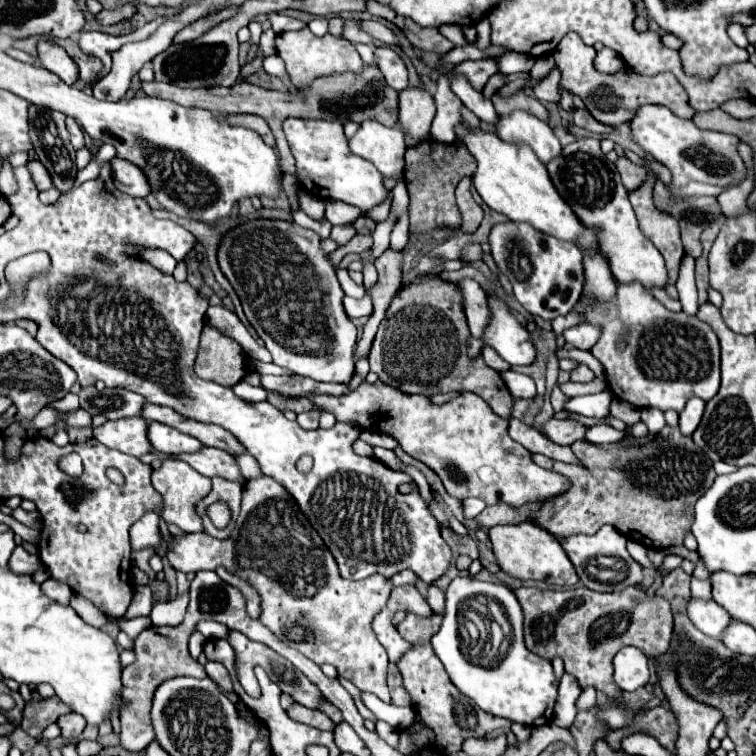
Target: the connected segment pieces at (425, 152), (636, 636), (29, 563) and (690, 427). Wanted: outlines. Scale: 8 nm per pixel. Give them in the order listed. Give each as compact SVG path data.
M424 140L420 146L412 146L406 150L406 186L410 194L410 238L420 232L428 232L436 226L460 228L460 212L454 200L456 184L464 176L472 176L476 170L476 160L472 160L470 152L464 150L464 144L440 144L434 140Z
M584 586L570 590L518 588L516 596L524 610L526 646L548 660L560 656L566 672L572 674L582 688L594 686L610 700L620 698L620 690L616 690L612 680L612 658L620 648L632 644L647 657L656 658L670 646L670 604L662 596L648 598L640 588L630 586L610 594L592 592Z
M16 548L12 558L10 558L10 568L16 574L34 574L40 568L40 558L28 554L24 548Z
M690 398L688 404L684 406L684 412L680 412L680 430L686 436L690 436L698 428L702 414L704 414L704 402L700 398Z

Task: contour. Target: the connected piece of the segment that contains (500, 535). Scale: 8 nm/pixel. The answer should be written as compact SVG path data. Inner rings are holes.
M524 522L518 526L494 526L488 534L498 566L506 574L520 580L542 580L554 586L574 586L578 582L572 562L568 560L568 556L564 556L560 542L548 530L532 522Z

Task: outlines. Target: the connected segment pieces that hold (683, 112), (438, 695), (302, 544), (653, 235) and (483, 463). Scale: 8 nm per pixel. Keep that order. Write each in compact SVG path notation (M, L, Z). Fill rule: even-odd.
M564 38L556 52L554 52L554 60L556 66L562 74L560 78L560 86L576 96L580 96L588 108L588 112L602 124L608 126L620 126L624 122L630 122L636 112L640 110L640 106L644 104L664 104L668 108L672 108L672 112L676 112L676 116L680 118L692 118L696 114L696 110L688 104L688 94L684 90L684 86L680 84L680 94L678 94L678 80L676 76L664 72L658 76L640 76L638 72L634 72L632 68L620 68L614 74L602 74L594 68L594 56L596 50L592 46L586 46L580 38Z
M406 614L406 618L396 626L400 636L412 644L412 648L398 660L398 670L402 674L404 680L404 688L412 698L412 708L416 710L418 716L424 718L424 722L434 730L436 734L436 748L444 754L454 754L460 750L462 742L466 738L480 738L486 732L492 732L496 728L510 728L510 720L506 718L496 718L488 712L484 712L482 708L476 708L476 704L472 704L472 700L468 700L468 696L464 696L448 678L448 674L444 672L444 666L440 664L440 660L436 658L436 654L432 652L430 646L430 638L438 632L442 622L440 614L432 614L430 618L422 618L416 614Z
M260 476L244 484L240 516L236 520L236 528L226 540L218 540L208 534L172 536L172 546L166 550L166 558L178 572L184 574L198 570L216 570L220 564L230 572L236 572L236 576L248 580L258 588L262 596L260 622L270 628L284 644L300 650L316 664L332 664L338 674L350 680L360 692L372 692L380 700L390 702L390 692L386 686L388 656L372 632L372 618L386 604L388 592L392 590L390 580L380 574L356 582L344 580L338 574L334 556L328 552L318 532L308 524L308 518L300 512L296 500L288 494L288 490L276 480Z
M646 170L646 180L630 192L630 202L634 206L636 218L640 222L640 230L644 236L654 242L654 246L662 252L668 270L668 284L676 284L680 262L684 258L684 246L680 240L680 226L674 216L664 210L658 210L652 202L652 188L658 178L654 170Z
M364 382L354 392L344 394L340 398L336 398L336 396L312 396L310 400L318 408L332 412L336 416L336 420L348 420L348 422L360 424L360 428L370 430L370 432L392 434L400 442L404 452L410 454L412 458L424 462L426 466L430 466L442 478L446 490L452 496L456 496L458 500L466 500L470 496L476 496L476 498L486 500L488 506L492 506L496 502L504 502L512 508L520 508L528 502L540 502L540 500L546 500L546 496L556 496L556 494L564 492L564 488L568 488L568 480L564 480L564 476L536 466L532 462L530 452L522 444L514 442L508 436L510 418L496 416L488 408L488 404L472 392L460 394L458 398L450 400L448 404L436 406L424 396L402 396L402 392L396 392L396 388L388 388L386 384Z

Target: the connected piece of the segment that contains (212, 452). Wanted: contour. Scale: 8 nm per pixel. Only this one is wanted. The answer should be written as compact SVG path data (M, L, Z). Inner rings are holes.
M204 446L202 450L198 452L192 452L192 454L178 454L178 456L166 456L158 450L150 450L152 454L160 456L160 458L172 458L172 460L184 460L188 462L194 470L198 470L200 474L212 478L212 476L222 476L226 480L240 480L242 474L240 474L240 468L236 464L236 460L224 452L224 450L218 450L218 448L210 448L210 446Z

